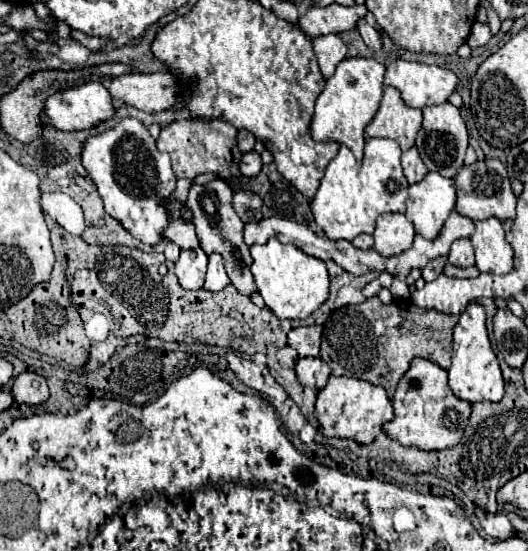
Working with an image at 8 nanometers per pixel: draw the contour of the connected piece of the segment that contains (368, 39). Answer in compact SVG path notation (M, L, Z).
M364 19L358 23L358 31L360 31L360 35L362 35L364 43L366 43L372 51L380 51L380 49L382 49L382 39L380 39L380 33L378 33L374 27L370 27Z

